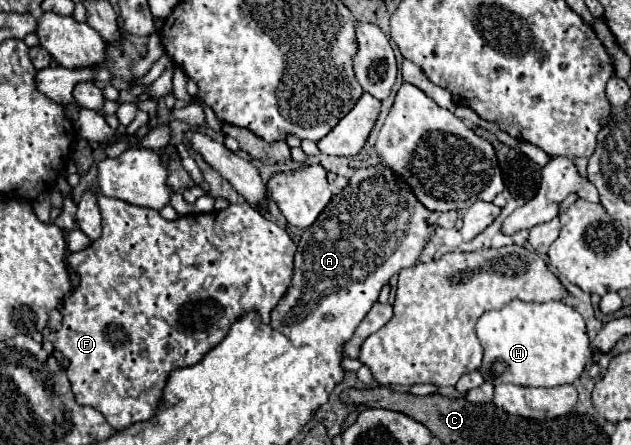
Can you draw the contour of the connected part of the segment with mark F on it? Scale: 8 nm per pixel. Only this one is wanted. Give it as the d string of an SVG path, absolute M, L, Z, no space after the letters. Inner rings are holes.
M99 195L99 209L103 215L103 231L101 237L91 241L89 247L85 247L83 251L77 253L69 253L67 255L67 263L71 265L71 269L75 273L79 273L81 283L79 287L65 299L61 315L63 315L63 325L57 331L57 339L53 343L53 347L57 351L61 351L67 359L69 359L69 367L65 369L71 387L73 387L73 395L77 399L79 405L89 405L93 409L97 409L107 423L113 429L123 429L131 423L137 421L147 421L153 417L159 401L161 401L161 391L165 387L165 381L169 377L169 373L173 369L179 367L189 367L195 365L197 361L201 361L201 357L213 349L229 331L229 327L233 325L233 321L237 321L241 315L249 313L249 311L257 311L263 319L263 323L269 323L269 313L273 311L273 307L277 305L277 301L281 299L281 295L287 291L291 277L293 277L293 255L295 255L295 243L293 239L287 235L285 229L277 227L273 221L269 221L267 217L263 217L257 209L253 209L249 203L235 203L229 205L223 211L213 211L213 213L201 213L201 215L185 215L179 217L175 221L167 221L159 215L159 211L155 209L145 209L145 207L137 207L131 203L125 203L121 199L111 199L105 195ZM211 275L215 277L213 285L209 287L209 291L201 289L203 279Z

